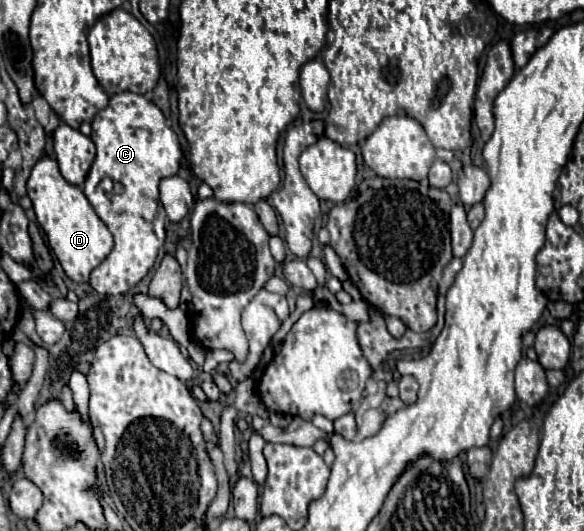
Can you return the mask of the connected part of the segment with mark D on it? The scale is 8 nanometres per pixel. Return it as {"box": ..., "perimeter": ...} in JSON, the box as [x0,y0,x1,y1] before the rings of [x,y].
{"box":[27,157,113,283],"perimeter":[[[43,157],[31,171],[27,181],[27,195],[33,201],[37,221],[43,227],[49,247],[59,259],[65,275],[75,283],[89,283],[91,271],[103,263],[103,259],[113,249],[113,235],[97,217],[81,187],[71,185],[61,177],[59,165],[53,157]]]}

